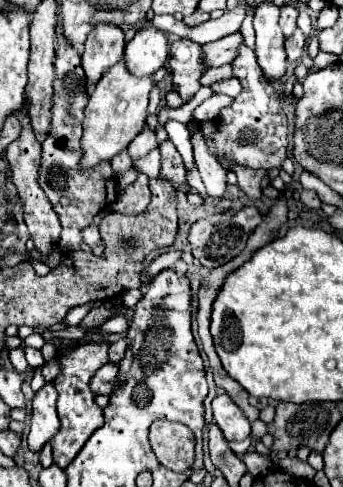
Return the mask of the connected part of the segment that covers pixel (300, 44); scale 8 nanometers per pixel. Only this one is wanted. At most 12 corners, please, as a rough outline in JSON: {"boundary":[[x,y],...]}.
{"boundary":[[297,28],[285,40],[289,62],[301,60],[305,52],[305,36]]}

